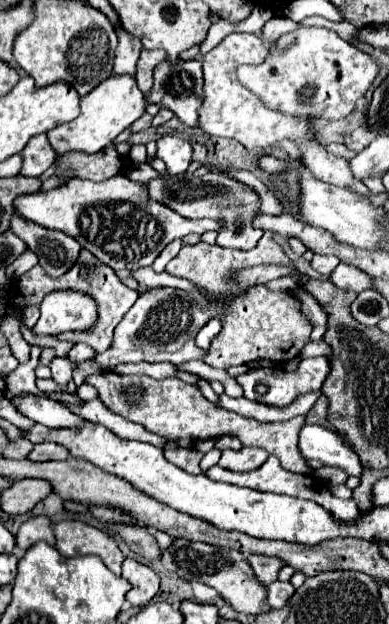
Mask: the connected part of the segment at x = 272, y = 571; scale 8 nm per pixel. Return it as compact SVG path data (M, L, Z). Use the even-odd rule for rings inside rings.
M248 556L248 564L252 566L256 578L260 580L260 584L270 584L276 580L278 570L284 566L282 560L276 558L268 558L268 556Z

